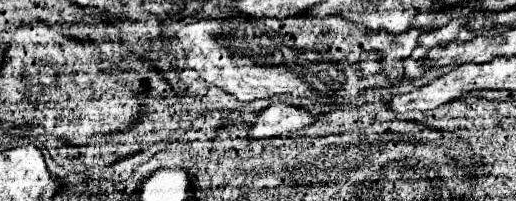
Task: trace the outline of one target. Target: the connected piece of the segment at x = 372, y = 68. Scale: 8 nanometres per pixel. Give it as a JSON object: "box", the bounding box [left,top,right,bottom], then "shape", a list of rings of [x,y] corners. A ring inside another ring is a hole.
{"box":[360,52,380,76],"shape":[[[374,52],[362,54],[362,56],[360,56],[360,62],[362,62],[362,72],[364,72],[364,76],[380,72],[380,56],[378,56],[378,54],[374,54]]]}

